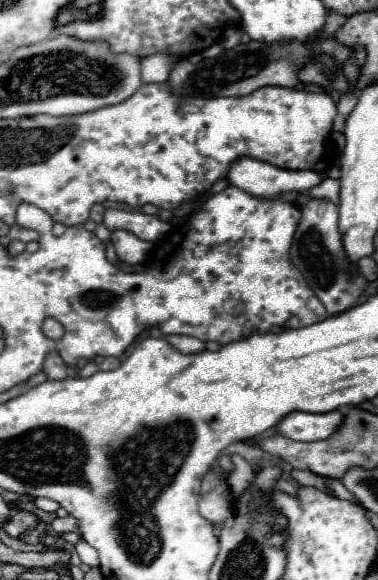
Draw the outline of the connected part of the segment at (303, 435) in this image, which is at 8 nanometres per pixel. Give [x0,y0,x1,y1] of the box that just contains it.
[277,411,343,441]

